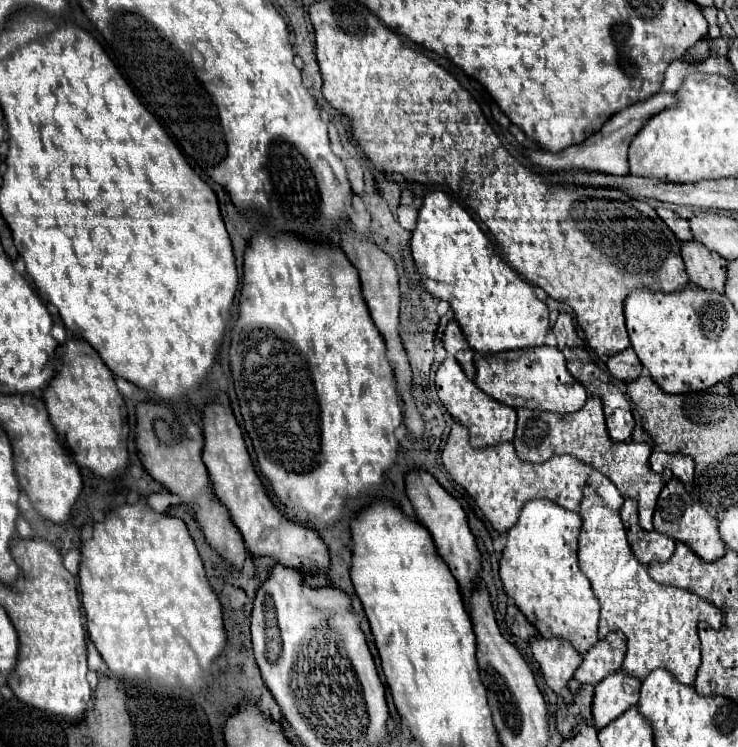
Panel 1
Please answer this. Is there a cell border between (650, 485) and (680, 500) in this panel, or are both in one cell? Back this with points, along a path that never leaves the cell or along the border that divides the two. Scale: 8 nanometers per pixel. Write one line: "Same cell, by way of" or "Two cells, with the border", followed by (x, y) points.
Two cells, with the border (653, 530), (654, 511), (657, 505), (658, 497), (660, 496), (662, 489), (664, 488), (666, 479)

